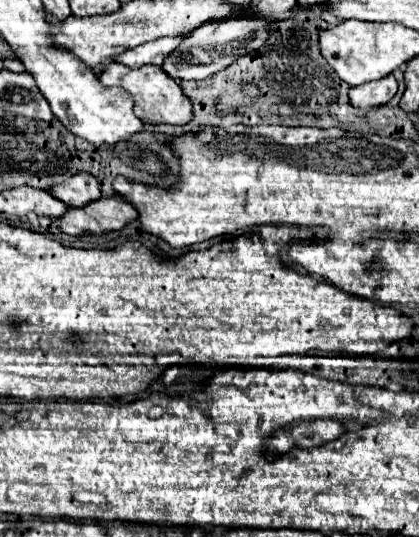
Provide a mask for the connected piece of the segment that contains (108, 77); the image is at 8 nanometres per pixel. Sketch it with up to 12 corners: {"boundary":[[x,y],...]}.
{"boundary":[[114,61],[102,85],[126,89],[144,123],[186,125],[182,87],[160,67]]}

